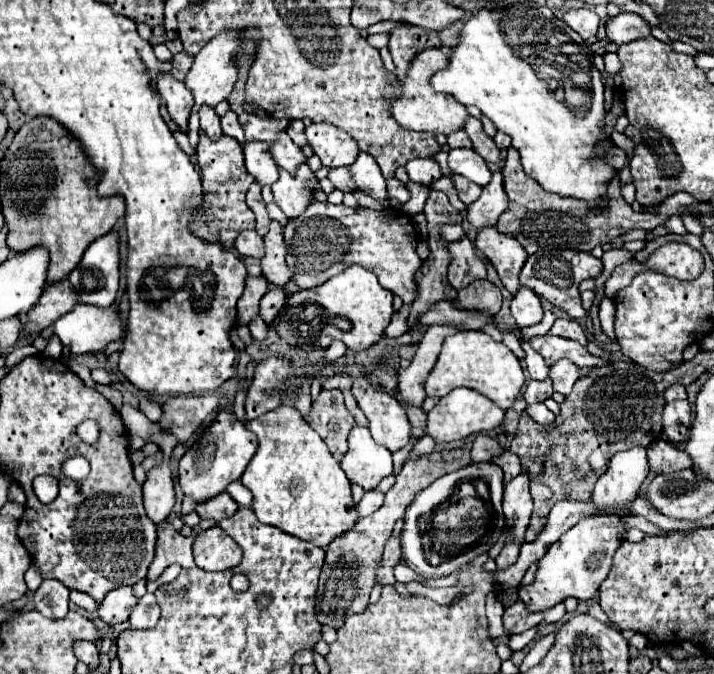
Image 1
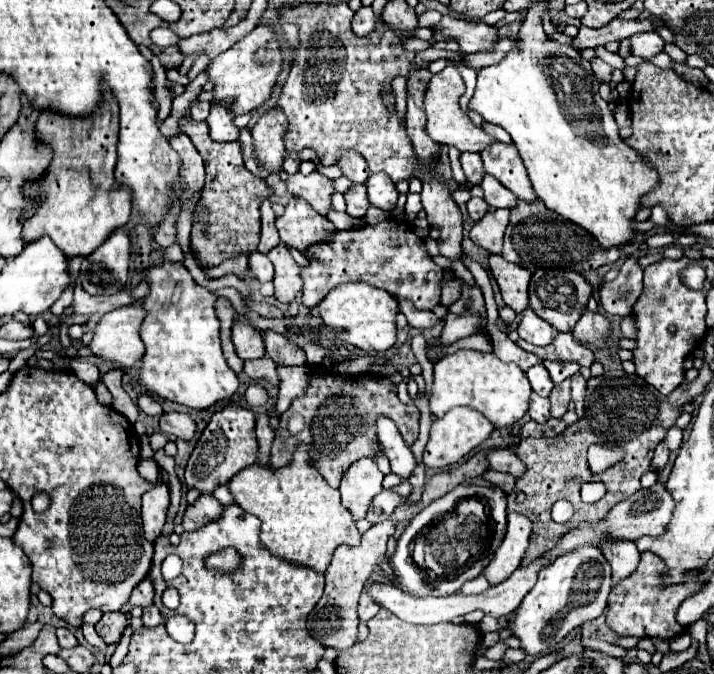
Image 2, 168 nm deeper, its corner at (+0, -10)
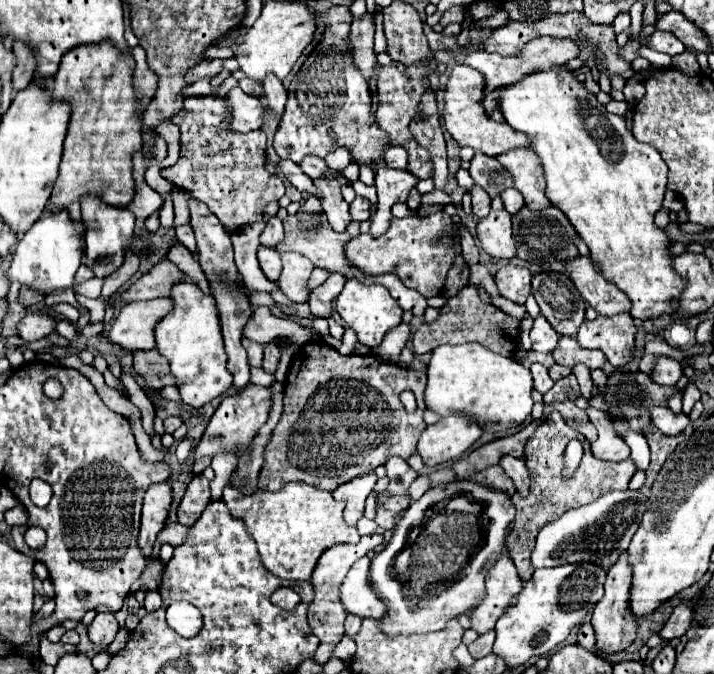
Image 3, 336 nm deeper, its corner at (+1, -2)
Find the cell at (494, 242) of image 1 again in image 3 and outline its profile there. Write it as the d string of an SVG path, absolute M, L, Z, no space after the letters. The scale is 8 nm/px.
M505 264L497 270L495 284L503 298L515 304L525 304L527 296L531 294L531 272L523 266Z

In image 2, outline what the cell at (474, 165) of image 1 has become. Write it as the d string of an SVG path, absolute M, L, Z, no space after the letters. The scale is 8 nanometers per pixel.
M484 176L482 190L484 190L484 200L490 206L512 210L516 206L516 202L518 202L518 198L508 188L504 188L494 176Z

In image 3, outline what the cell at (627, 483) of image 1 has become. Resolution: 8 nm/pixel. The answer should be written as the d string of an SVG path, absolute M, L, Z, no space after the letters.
M625 550L617 558L617 562L609 568L607 580L605 580L605 596L597 602L597 606L593 610L591 624L593 624L595 636L597 636L597 648L599 648L597 654L599 656L619 652L635 640L637 624L635 624L631 610L629 610L629 590L631 590L631 564L629 564L629 552Z

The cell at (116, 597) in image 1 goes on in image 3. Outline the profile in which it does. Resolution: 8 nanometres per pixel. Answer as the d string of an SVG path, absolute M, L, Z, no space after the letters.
M99 612L89 626L89 640L93 644L105 648L107 644L113 642L117 630L119 630L119 624L117 624L115 614L113 612Z

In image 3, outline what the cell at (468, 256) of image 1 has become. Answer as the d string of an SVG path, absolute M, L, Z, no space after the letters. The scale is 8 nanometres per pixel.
M463 288L457 296L449 298L447 304L441 308L439 320L431 324L421 324L421 328L413 334L413 352L415 354L427 354L433 352L441 344L463 344L463 342L479 342L485 348L511 356L517 350L519 340L519 320L513 316L507 316L505 312L499 312L495 306L483 302L475 288Z

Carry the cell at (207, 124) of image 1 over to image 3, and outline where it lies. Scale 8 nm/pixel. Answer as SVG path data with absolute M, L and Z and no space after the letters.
M235 86L229 90L225 102L231 112L229 128L233 132L251 132L251 130L259 130L263 126L265 108L259 98L247 96L239 86Z

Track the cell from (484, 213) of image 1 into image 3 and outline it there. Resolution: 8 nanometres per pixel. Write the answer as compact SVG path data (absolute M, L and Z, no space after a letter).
M491 210L489 216L479 220L477 238L481 242L481 248L495 258L513 258L515 256L515 244L513 244L513 236L511 236L511 214L507 210Z

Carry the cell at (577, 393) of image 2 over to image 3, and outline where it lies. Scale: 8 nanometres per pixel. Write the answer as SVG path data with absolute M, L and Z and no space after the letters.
M587 406L585 412L593 420L593 424L597 426L597 432L599 432L597 442L591 444L591 452L597 458L601 458L601 460L621 460L621 458L630 456L628 445L618 434L615 434L615 430L611 428L611 420L605 412L601 412L593 406Z

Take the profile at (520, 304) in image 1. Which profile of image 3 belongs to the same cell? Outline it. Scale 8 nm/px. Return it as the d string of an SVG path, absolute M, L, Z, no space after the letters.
M537 316L533 320L531 340L533 340L533 350L537 350L537 352L553 352L557 340L559 340L559 334L551 328L551 324L543 316Z

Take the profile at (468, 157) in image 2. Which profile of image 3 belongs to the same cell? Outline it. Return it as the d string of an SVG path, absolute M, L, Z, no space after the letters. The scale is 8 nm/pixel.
M475 152L469 174L475 180L475 184L481 186L491 198L499 196L501 188L511 186L511 174L507 170L503 170L503 166L495 158L485 156L481 152Z

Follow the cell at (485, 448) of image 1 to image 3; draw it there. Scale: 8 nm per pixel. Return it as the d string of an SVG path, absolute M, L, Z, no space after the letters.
M503 456L499 460L499 466L507 472L507 476L515 482L515 488L519 494L527 494L529 492L529 470L525 466L523 458L515 458L515 456Z

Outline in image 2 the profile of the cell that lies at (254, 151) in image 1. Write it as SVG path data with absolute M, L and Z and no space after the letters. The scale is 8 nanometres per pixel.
M274 106L266 110L256 122L256 126L252 128L258 160L264 168L272 172L272 176L278 176L282 172L282 160L286 152L284 150L286 126L288 126L288 118L278 106Z

